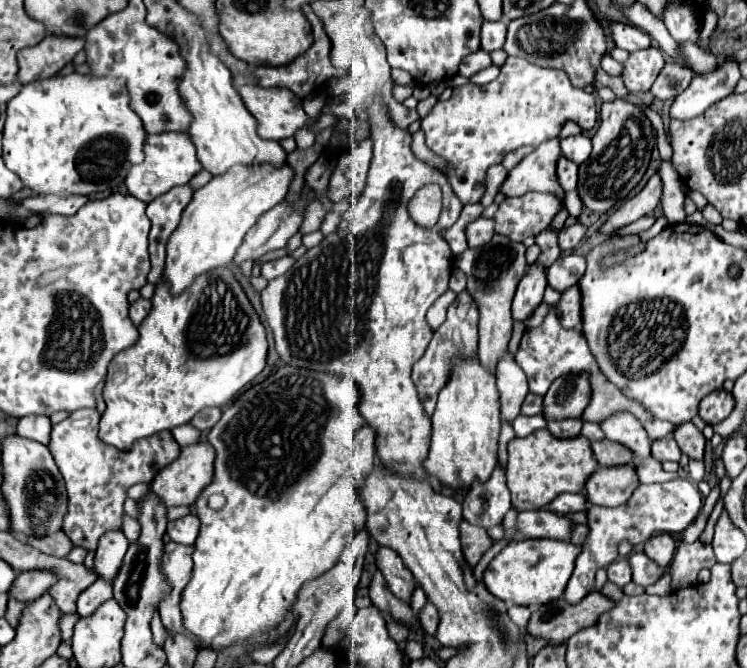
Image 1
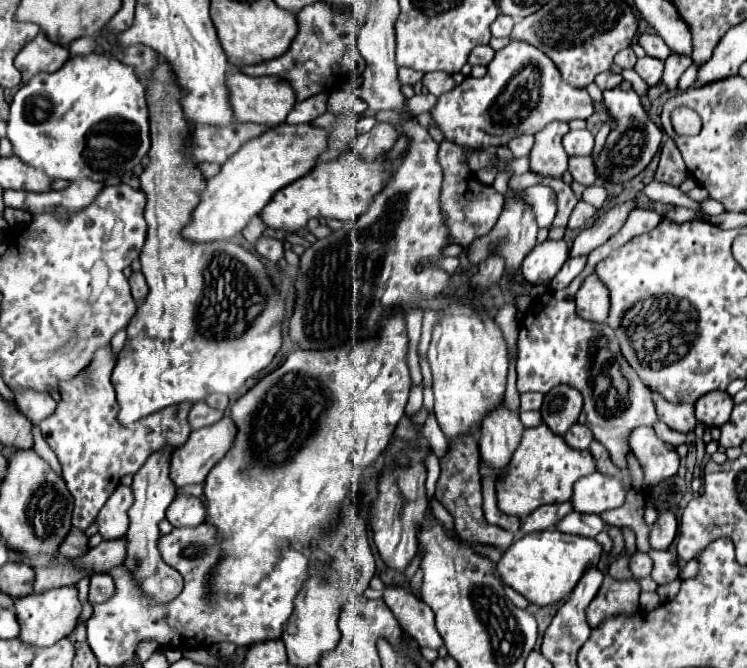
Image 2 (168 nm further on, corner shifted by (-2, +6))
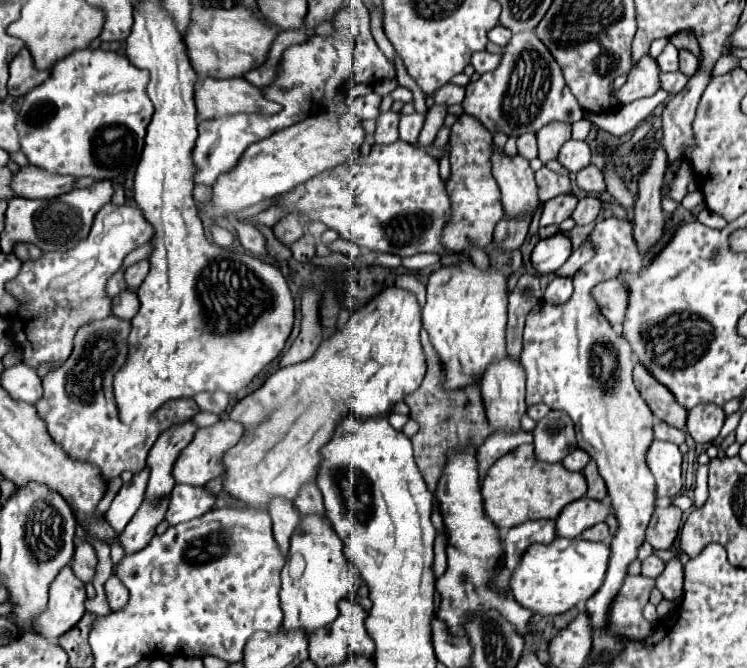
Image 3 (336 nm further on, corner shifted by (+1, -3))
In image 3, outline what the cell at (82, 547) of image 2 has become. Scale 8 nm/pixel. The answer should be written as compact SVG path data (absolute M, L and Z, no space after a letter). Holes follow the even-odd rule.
M77 540L71 568L73 568L75 576L79 580L83 580L85 584L93 580L95 568L97 568L97 554L95 554L95 548L87 540Z

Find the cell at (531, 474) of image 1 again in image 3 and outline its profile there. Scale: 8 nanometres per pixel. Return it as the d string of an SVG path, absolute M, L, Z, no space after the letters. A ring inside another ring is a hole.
M525 444L497 460L485 480L483 480L483 498L485 512L499 528L513 528L527 520L555 520L559 512L583 498L587 492L585 478L579 472L569 472L559 464L545 464L535 458L533 444Z

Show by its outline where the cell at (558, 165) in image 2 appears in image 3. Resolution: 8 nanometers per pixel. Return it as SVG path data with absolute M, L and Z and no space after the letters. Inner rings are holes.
M549 124L537 132L539 142L539 160L545 164L549 160L555 160L559 154L559 148L571 138L571 124Z

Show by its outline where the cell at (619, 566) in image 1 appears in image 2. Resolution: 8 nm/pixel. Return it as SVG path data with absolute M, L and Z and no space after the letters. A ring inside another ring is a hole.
M636 551L636 553L630 557L628 567L630 567L630 571L632 571L632 577L640 579L640 577L648 577L648 575L650 575L650 571L652 571L652 561L650 561L648 553Z

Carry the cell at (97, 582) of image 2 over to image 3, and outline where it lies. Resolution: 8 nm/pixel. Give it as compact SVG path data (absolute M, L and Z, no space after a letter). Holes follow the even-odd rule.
M111 576L111 578L105 582L105 594L107 594L109 606L111 606L113 610L121 610L121 608L127 604L127 598L129 598L127 588L125 588L115 576Z

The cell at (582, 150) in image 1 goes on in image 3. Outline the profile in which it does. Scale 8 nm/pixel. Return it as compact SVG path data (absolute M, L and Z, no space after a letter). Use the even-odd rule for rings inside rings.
M569 140L561 146L559 150L559 158L563 168L567 168L569 172L577 174L581 168L585 168L591 162L591 150L585 142L579 140Z

